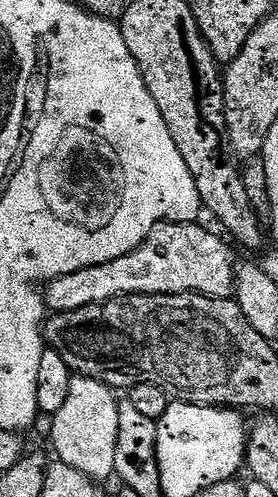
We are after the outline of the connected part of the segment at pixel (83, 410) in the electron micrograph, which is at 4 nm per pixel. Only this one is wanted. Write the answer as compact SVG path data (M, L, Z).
M80 375L72 381L68 397L60 413L52 417L50 439L54 442L54 451L61 462L80 469L90 479L103 481L114 475L116 465L116 433L118 432L119 396L105 383Z

